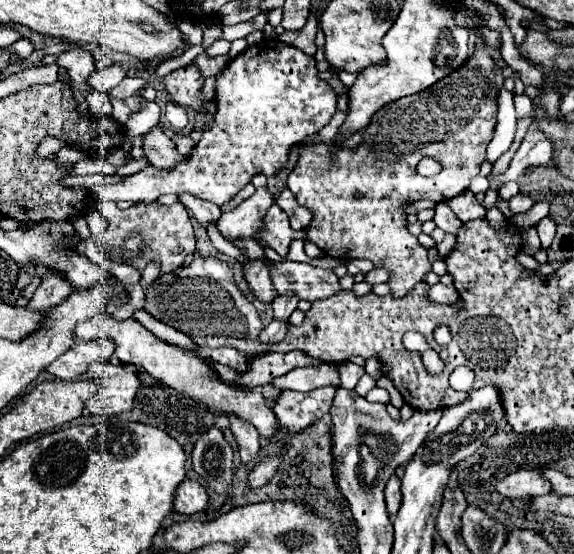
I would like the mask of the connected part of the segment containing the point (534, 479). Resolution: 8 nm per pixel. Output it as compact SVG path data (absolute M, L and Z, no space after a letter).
M517 470L497 482L497 492L505 498L529 498L551 492L551 484L535 470Z

